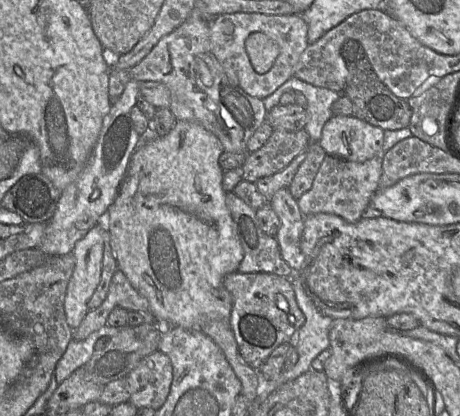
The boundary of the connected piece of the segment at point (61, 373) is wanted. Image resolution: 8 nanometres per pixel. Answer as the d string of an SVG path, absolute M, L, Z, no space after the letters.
M105 325L99 330L91 333L84 340L72 338L55 367L55 378L58 384L61 384L78 368L83 367L93 356L94 345L97 340L103 336L113 337L120 332L121 328Z

